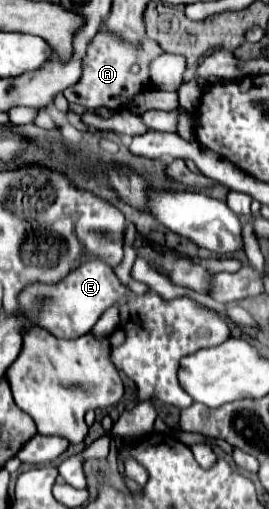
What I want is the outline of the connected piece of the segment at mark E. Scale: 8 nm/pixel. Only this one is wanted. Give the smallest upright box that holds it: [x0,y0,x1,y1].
[18,258,232,408]

